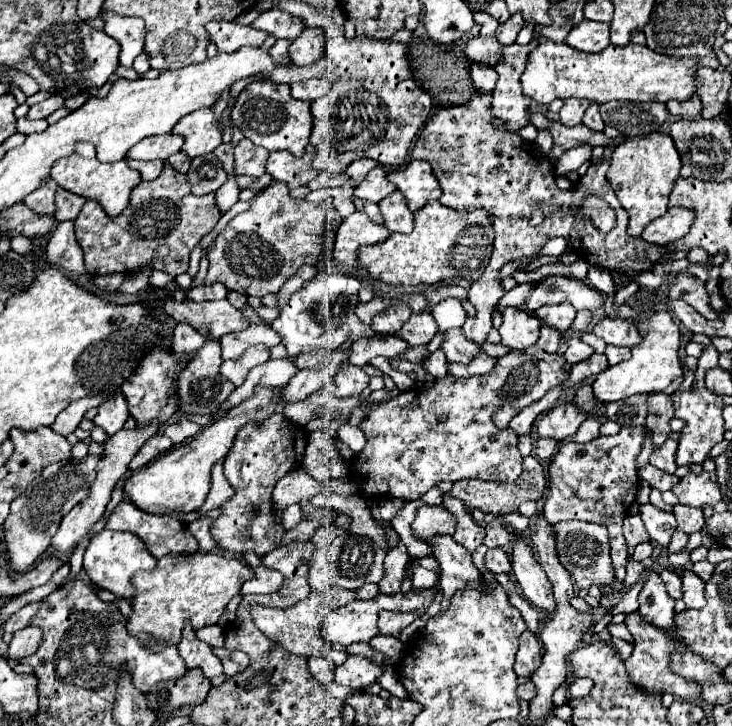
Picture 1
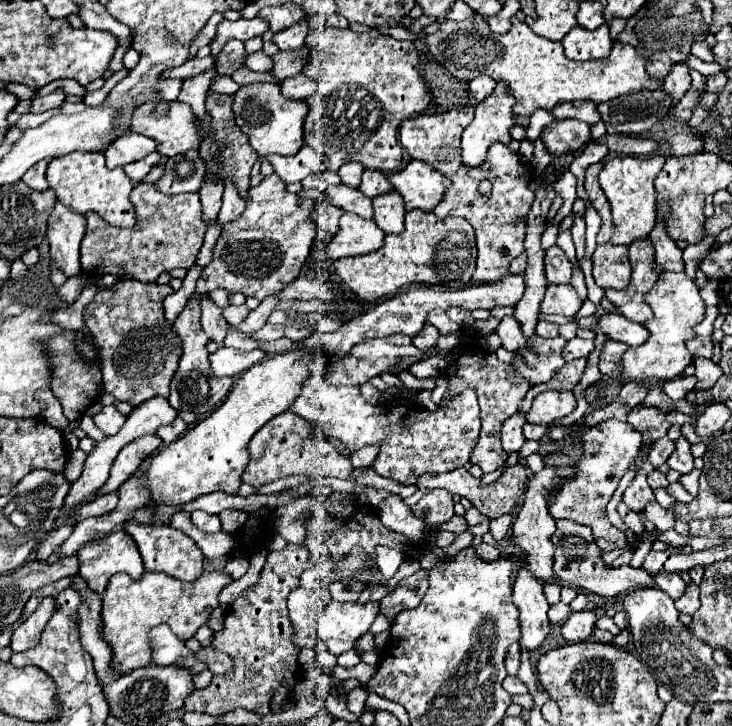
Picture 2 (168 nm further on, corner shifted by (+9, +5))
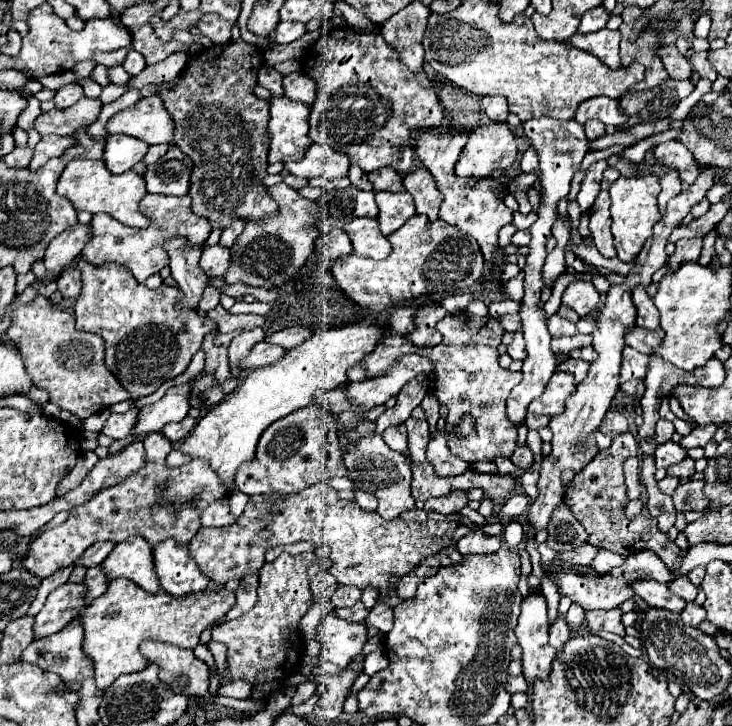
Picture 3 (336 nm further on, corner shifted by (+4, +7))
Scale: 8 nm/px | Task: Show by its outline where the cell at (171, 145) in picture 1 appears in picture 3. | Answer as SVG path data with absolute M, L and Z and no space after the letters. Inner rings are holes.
M113 134L113 136L107 136L105 140L103 162L109 172L123 174L125 170L133 168L133 164L143 160L143 156L147 154L147 148L149 146L137 138L131 138L125 134Z

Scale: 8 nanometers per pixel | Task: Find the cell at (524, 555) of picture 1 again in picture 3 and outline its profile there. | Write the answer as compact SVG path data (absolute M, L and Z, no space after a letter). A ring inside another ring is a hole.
M529 594L521 602L521 616L515 628L517 642L523 650L523 672L521 676L527 684L535 680L547 680L551 672L551 662L557 652L549 644L549 618L547 618L547 602L541 594Z

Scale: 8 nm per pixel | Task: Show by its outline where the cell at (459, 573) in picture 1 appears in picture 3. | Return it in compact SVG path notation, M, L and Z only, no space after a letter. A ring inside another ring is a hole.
M375 432L373 436L363 436L357 442L349 442L343 450L341 450L341 458L343 464L347 468L347 478L353 480L355 490L365 490L377 496L379 502L379 514L385 520L393 520L397 518L401 512L411 510L415 500L411 498L411 468L409 462L405 458L405 454L391 450L379 432Z

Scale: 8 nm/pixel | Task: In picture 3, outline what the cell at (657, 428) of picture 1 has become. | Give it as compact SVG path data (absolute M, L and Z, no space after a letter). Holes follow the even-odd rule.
M659 418L659 422L657 422L657 430L655 430L655 432L657 432L657 444L665 444L667 440L671 440L675 428L673 428L671 422Z

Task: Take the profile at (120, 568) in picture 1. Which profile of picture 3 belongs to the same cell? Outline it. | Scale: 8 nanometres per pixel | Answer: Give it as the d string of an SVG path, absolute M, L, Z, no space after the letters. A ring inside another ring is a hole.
M133 536L125 542L119 542L109 554L109 560L105 560L103 564L107 578L109 580L127 578L133 580L143 590L147 590L149 594L157 594L161 586L155 574L151 550L153 548L149 546L149 542L141 536Z

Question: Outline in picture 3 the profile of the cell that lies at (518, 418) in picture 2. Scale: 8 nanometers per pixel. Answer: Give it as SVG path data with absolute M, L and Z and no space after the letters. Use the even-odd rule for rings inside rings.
M521 446L521 448L517 448L515 454L511 456L511 462L513 462L517 468L527 470L527 468L535 462L535 458L533 458L533 454L531 454L531 450L529 450L527 446Z

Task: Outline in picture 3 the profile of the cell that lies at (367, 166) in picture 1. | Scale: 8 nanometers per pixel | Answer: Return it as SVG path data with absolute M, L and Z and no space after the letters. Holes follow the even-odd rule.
M355 164L349 168L349 180L351 180L351 184L353 184L355 188L373 190L373 186L371 186L371 182L369 182L369 178L367 178L367 172L361 170L361 168L355 166Z

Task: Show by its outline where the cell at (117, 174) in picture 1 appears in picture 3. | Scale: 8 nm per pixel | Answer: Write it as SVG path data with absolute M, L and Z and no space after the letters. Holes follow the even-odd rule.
M71 160L57 182L57 194L67 198L77 212L81 210L87 210L91 214L105 212L111 218L119 220L121 224L133 228L145 228L151 224L151 220L139 210L139 202L147 196L145 180L133 170L115 176L105 168L101 160Z

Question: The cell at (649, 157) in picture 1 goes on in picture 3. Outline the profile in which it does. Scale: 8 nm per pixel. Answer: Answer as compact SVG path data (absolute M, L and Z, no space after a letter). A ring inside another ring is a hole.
M643 176L643 178L619 178L609 194L611 194L611 232L615 238L617 258L623 262L633 262L635 256L641 252L645 240L651 236L653 226L661 220L661 212L657 206L657 194L661 192L657 176Z

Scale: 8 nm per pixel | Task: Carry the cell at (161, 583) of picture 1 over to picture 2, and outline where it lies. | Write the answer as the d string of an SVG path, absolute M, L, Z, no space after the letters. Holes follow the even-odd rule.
M144 570L140 580L132 580L128 574L114 574L104 590L102 614L104 614L104 638L114 648L114 668L128 674L136 668L144 668L152 660L150 630L160 624L168 624L178 638L188 640L196 630L206 624L210 612L218 608L220 590L232 582L222 570L202 572L194 582L182 582L164 572Z

